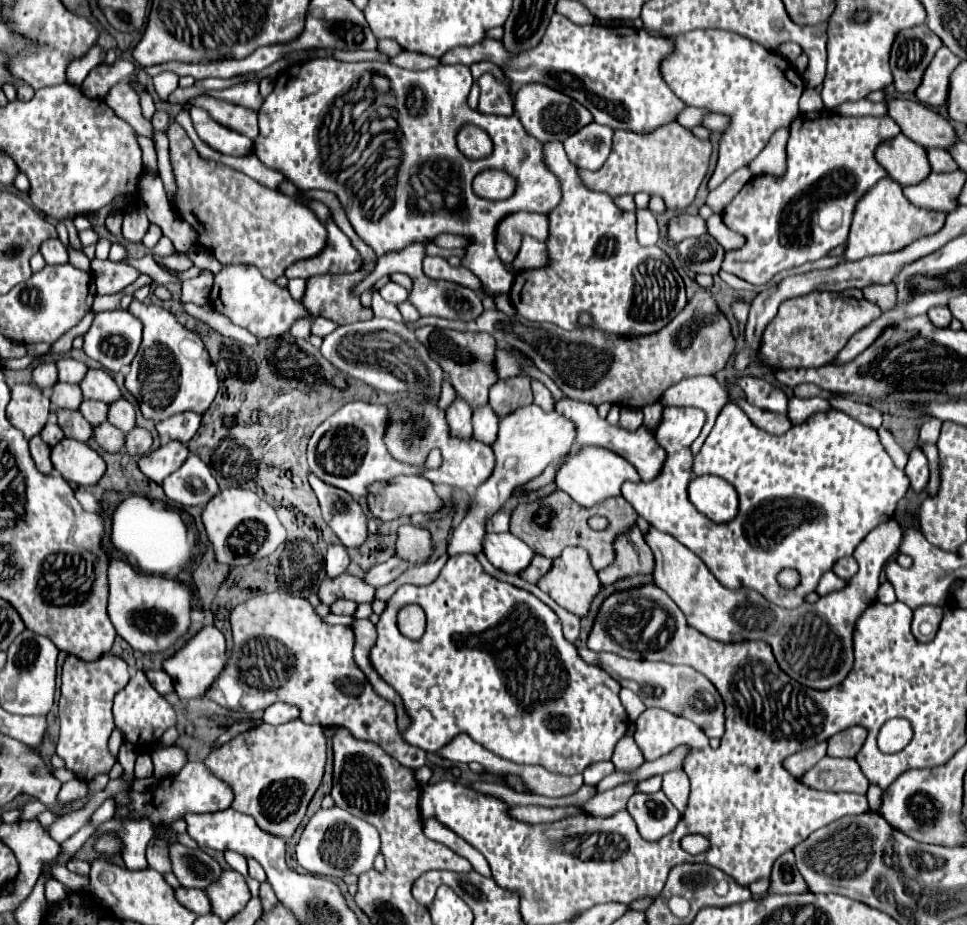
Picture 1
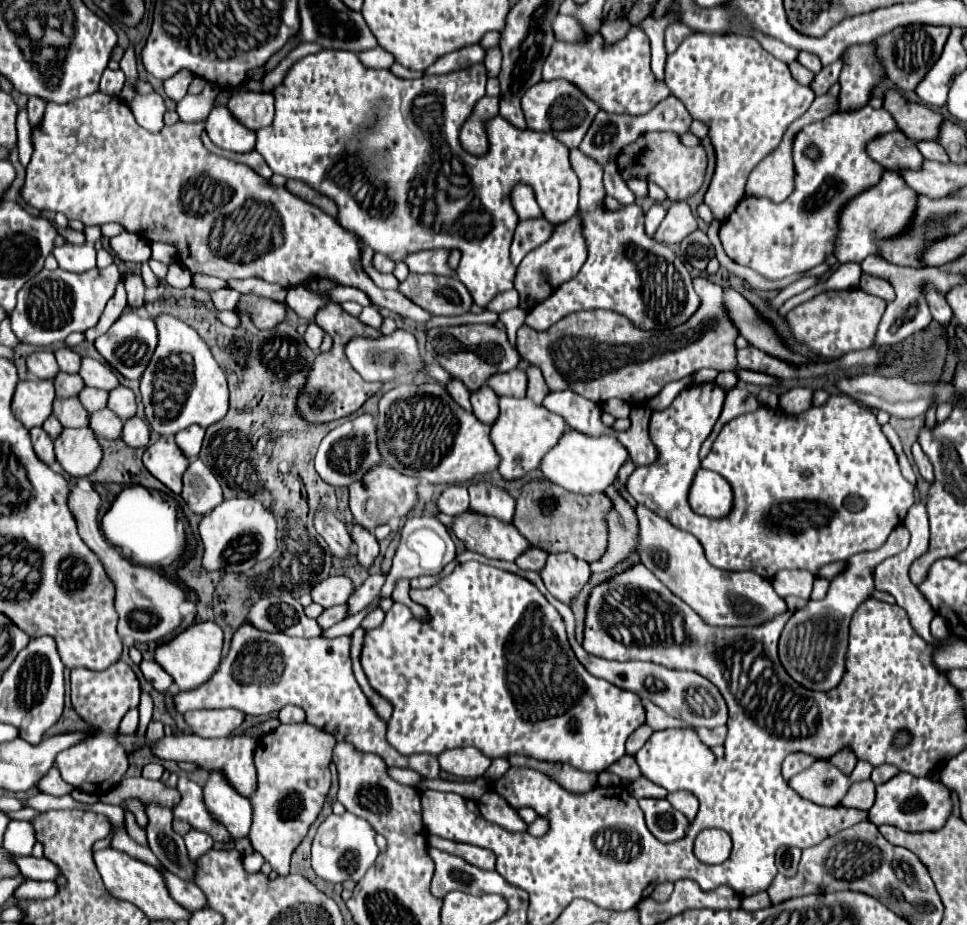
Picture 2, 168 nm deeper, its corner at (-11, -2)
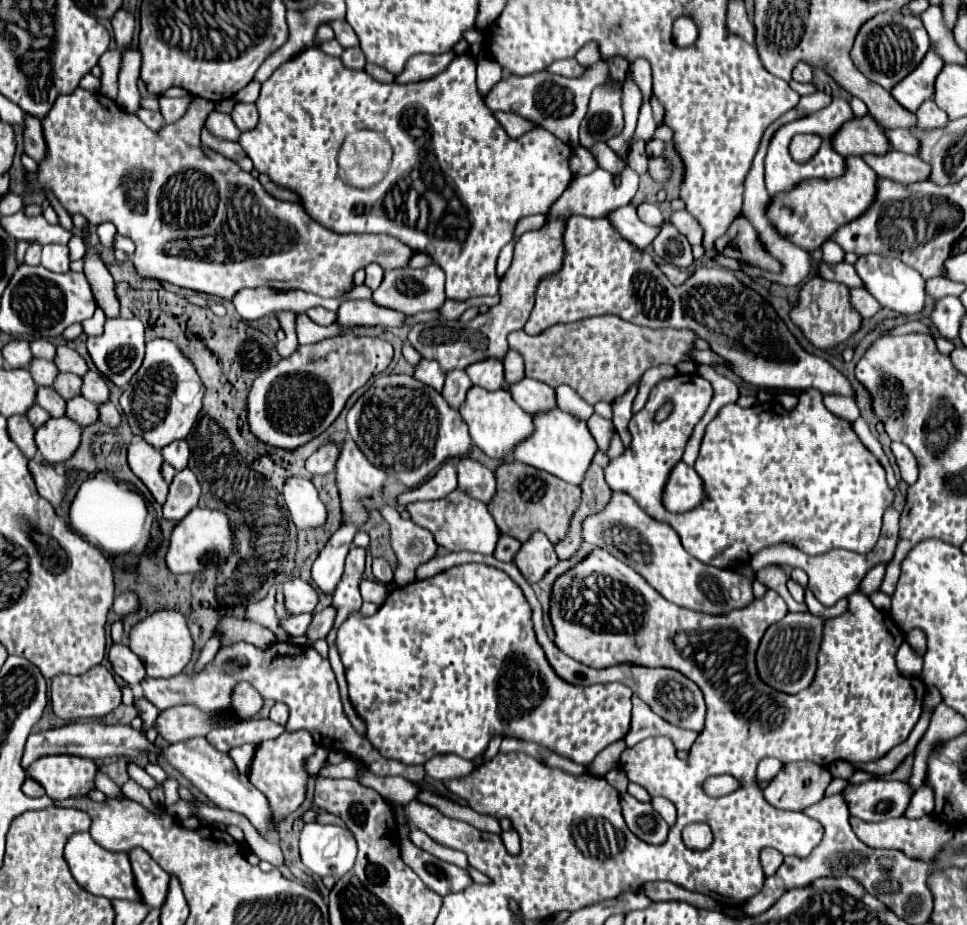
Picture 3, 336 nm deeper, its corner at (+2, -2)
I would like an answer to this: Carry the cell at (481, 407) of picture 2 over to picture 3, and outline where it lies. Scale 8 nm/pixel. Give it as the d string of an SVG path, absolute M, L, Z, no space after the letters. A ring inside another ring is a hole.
M448 371L446 383L444 383L444 389L442 389L442 397L448 401L450 407L458 409L470 387L472 387L472 383L470 383L470 379L464 371Z

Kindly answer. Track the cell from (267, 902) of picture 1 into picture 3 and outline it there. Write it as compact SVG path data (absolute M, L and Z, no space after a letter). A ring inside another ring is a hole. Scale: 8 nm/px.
M286 731L278 739L264 741L256 747L256 755L248 779L256 789L260 789L268 797L272 817L276 823L280 823L284 817L288 817L302 805L306 795L306 783L308 783L308 773L304 771L304 759L310 757L314 751L316 745L310 739L308 731L294 731L294 733Z

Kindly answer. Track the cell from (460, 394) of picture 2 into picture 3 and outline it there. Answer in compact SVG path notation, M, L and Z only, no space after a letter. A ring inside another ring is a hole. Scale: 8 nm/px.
M420 359L416 369L414 369L414 377L430 387L434 387L436 391L442 391L442 385L444 385L444 371L440 369L440 365L436 361L430 361L430 359Z

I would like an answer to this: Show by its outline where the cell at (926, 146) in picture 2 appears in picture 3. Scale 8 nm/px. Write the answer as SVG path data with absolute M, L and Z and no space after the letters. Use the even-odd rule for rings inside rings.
M884 129L886 139L890 141L892 149L916 155L918 153L918 139L908 129Z

